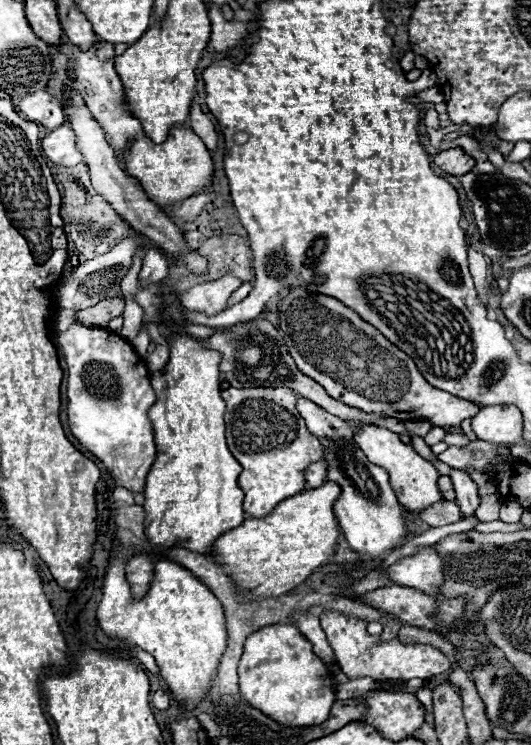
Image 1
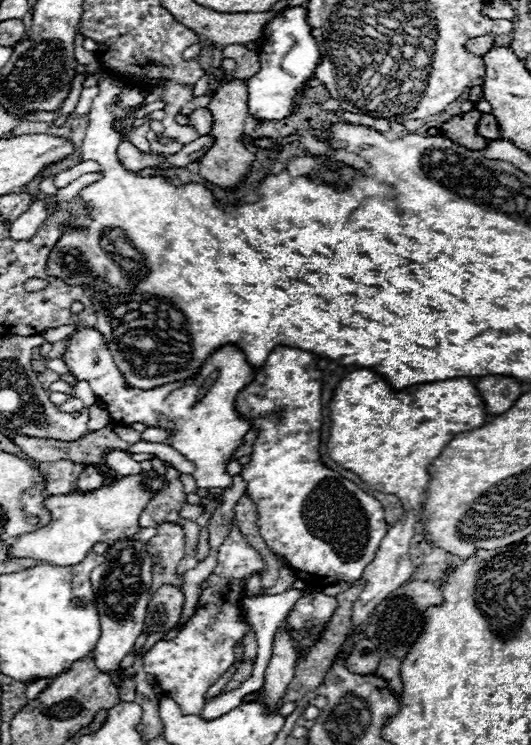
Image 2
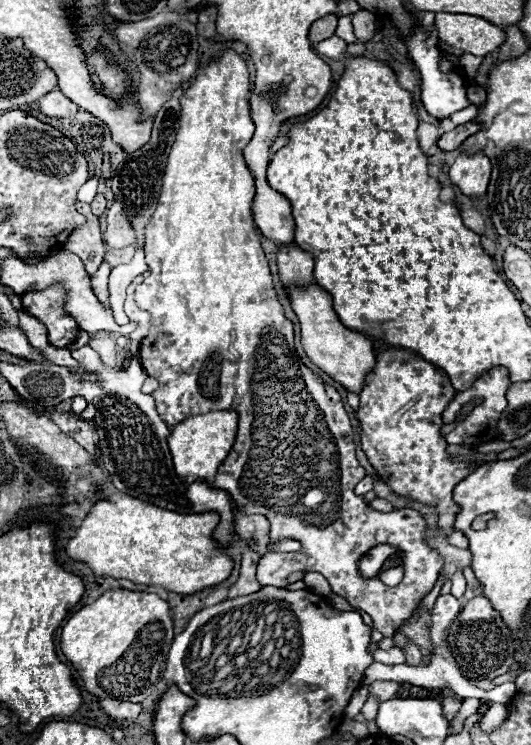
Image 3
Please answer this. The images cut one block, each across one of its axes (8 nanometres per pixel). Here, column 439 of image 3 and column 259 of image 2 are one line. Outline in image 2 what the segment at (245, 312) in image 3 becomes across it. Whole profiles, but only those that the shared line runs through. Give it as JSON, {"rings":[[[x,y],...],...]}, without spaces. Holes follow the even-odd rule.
{"rings":[[[234,520],[230,534],[218,546],[216,568],[206,582],[202,582],[194,616],[184,624],[176,638],[160,640],[144,654],[146,674],[156,676],[156,684],[162,688],[164,696],[172,698],[184,714],[200,714],[206,702],[206,690],[236,662],[234,646],[250,630],[240,608],[240,600],[244,596],[244,578],[250,574],[262,574],[264,568],[264,558],[246,542],[246,536],[240,532],[238,522]]]}

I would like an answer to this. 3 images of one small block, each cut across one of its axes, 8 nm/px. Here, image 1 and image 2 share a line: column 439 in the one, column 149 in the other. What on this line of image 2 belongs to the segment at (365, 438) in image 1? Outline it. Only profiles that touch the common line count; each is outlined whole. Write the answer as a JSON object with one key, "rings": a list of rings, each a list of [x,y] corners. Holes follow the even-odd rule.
{"rings":[[[142,472],[136,476],[116,476],[114,480],[106,480],[98,490],[92,492],[70,492],[70,494],[58,494],[46,498],[46,508],[52,512],[52,522],[32,534],[22,534],[14,544],[10,554],[16,558],[34,558],[38,562],[48,562],[56,566],[72,566],[78,564],[96,542],[114,542],[116,538],[132,538],[138,530],[138,518],[146,504],[154,498],[154,494],[144,486],[144,480],[150,478],[150,474]]]}

